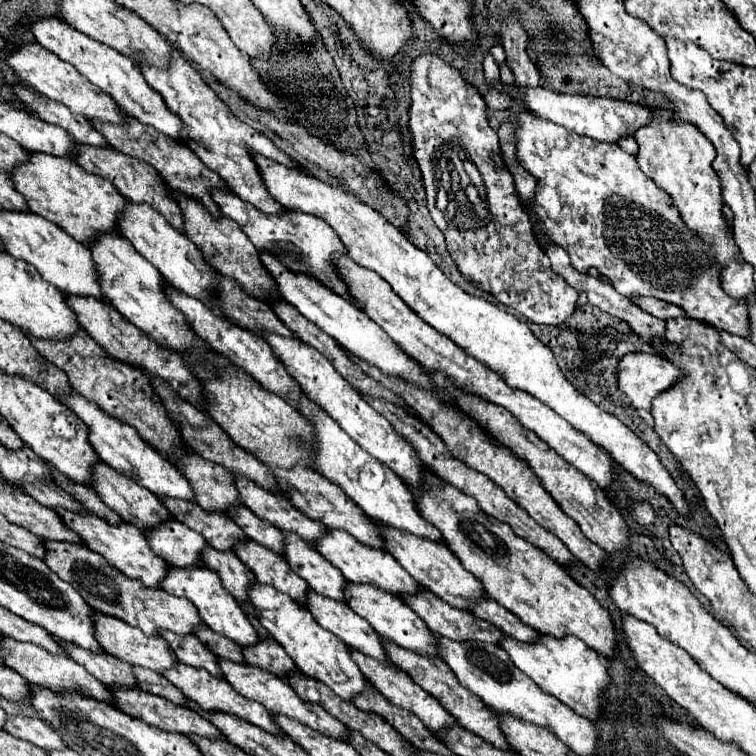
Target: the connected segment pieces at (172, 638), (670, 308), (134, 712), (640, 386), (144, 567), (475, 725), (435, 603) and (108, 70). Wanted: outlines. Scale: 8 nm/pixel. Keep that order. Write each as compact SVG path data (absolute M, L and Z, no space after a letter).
M164 630L162 638L170 644L170 648L174 650L176 658L182 664L188 664L188 666L194 666L194 668L204 668L212 676L224 678L222 668L220 668L220 664L216 660L216 654L212 654L196 636L192 636L192 634L178 636L178 634L172 634L172 632Z
M640 298L636 304L640 304L640 308L656 318L662 318L662 320L668 320L668 318L688 318L686 312L680 308L680 306L674 306L670 302L664 302L664 300L658 300L658 298Z
M116 690L116 698L120 698L120 706L116 706L118 710L124 710L126 714L138 718L138 720L144 720L146 724L150 726L156 726L164 732L178 732L178 734L196 734L196 736L204 736L204 738L210 738L210 740L216 740L216 738L226 738L210 720L202 718L198 712L190 710L188 706L180 706L180 704L174 704L170 700L164 700L160 696L154 696L154 694L148 694L144 690Z
M632 352L618 364L618 386L636 410L652 410L652 400L680 382L684 372L656 352Z
M56 510L56 512L62 516L62 520L68 524L68 528L72 528L84 540L84 544L90 550L102 554L122 574L142 580L144 586L148 586L148 588L154 588L154 590L160 588L160 582L168 574L170 564L164 558L158 558L152 552L152 548L150 548L142 530L138 530L136 526L126 524L126 522L122 522L120 526L112 526L112 524L104 522L102 518L98 518L96 514L88 512L88 510L84 510L84 514L76 514L76 512L68 512L68 510Z
M384 642L384 646L388 646L388 656L396 662L396 666L402 668L406 674L410 674L412 680L414 680L420 688L424 688L424 690L430 692L434 698L438 698L440 704L442 704L454 718L458 718L458 722L460 722L466 730L478 734L480 738L484 738L486 742L490 742L492 746L496 746L496 748L500 748L500 750L514 752L512 746L508 744L508 740L506 740L502 728L500 728L500 720L496 718L494 710L492 710L490 706L486 706L476 694L472 694L470 690L466 690L466 688L454 678L450 666L448 666L446 662L442 662L442 660L438 660L438 658L420 658L420 654L412 654L410 650L400 650L400 646L392 646L392 642Z
M422 590L416 598L404 598L404 602L410 604L410 608L430 626L432 632L446 636L450 640L458 642L488 642L488 644L500 644L506 634L498 630L496 626L476 618L470 612L456 610L448 606L444 600L436 598L436 594Z
M60 18L38 20L32 24L32 30L34 30L38 44L42 44L46 50L54 52L60 60L76 66L76 70L80 74L84 74L92 84L96 84L98 88L108 92L112 98L116 98L116 102L120 102L122 110L126 110L128 116L132 116L148 126L154 126L162 134L182 142L182 134L180 134L184 128L182 120L172 110L168 110L162 96L148 86L142 72L138 70L138 66L130 58L122 56L120 52L116 52L114 48L110 48L98 40L92 40L90 36L78 32L76 28L72 28L70 24L66 24Z

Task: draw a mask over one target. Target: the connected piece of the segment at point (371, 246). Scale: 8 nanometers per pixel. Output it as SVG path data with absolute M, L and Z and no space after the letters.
M254 154L254 158L268 192L284 208L322 218L338 232L348 248L348 256L356 264L380 274L424 322L446 334L454 344L464 348L464 352L494 370L508 386L526 390L528 394L550 406L558 416L570 422L576 430L584 432L594 444L604 448L612 456L612 460L618 462L626 472L630 472L640 482L654 486L662 496L666 496L680 516L690 518L688 502L682 490L672 480L670 472L662 466L660 458L626 424L622 424L616 416L604 412L564 378L552 350L534 336L528 324L496 308L488 300L464 292L436 266L436 262L424 250L414 246L396 226L392 226L376 210L364 206L356 196L332 188L302 170L286 168L284 164L268 160L260 154Z

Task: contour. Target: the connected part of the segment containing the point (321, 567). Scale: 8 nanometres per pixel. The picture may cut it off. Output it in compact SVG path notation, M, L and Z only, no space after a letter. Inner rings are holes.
M284 534L284 536L286 536L284 558L290 564L290 568L300 578L304 578L314 592L346 602L344 590L348 582L340 574L340 570L332 566L328 560L324 560L324 556L316 552L312 546L308 546L304 540L296 538L296 534Z

